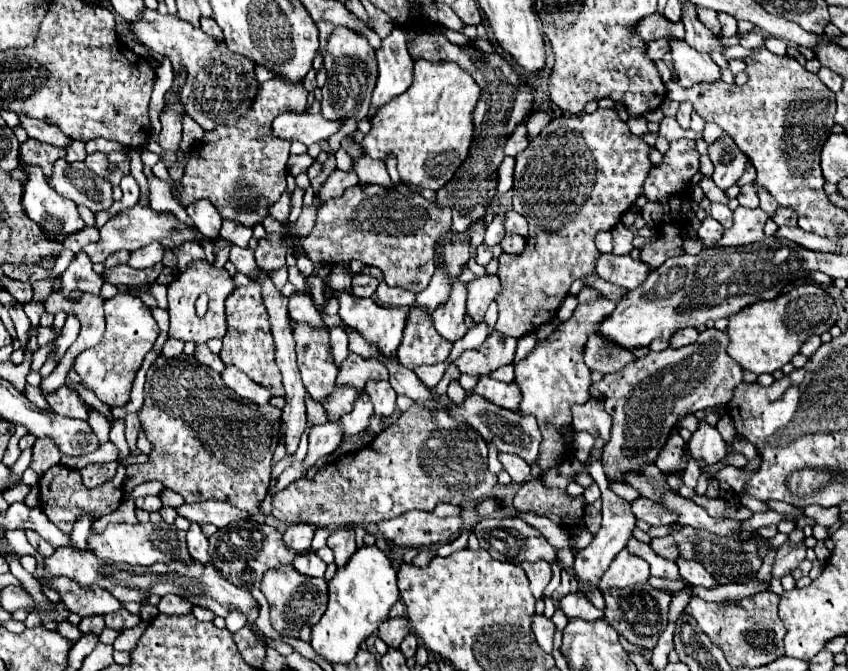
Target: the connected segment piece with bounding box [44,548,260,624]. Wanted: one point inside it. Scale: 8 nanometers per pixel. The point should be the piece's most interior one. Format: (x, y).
(205, 587)

